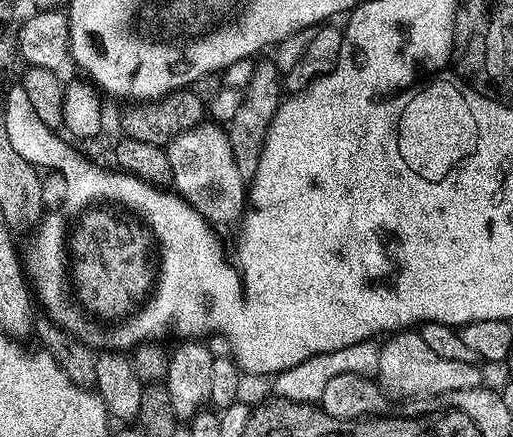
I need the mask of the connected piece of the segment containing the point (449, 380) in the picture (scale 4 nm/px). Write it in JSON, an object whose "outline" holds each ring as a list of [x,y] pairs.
{"outline":[[[402,329],[390,334],[386,339],[389,340],[380,344],[379,369],[375,379],[390,400],[429,399],[433,401],[443,393],[482,386],[483,379],[477,363],[450,361],[447,357],[439,357],[439,353],[435,353],[423,342],[423,337],[416,330]]]}

